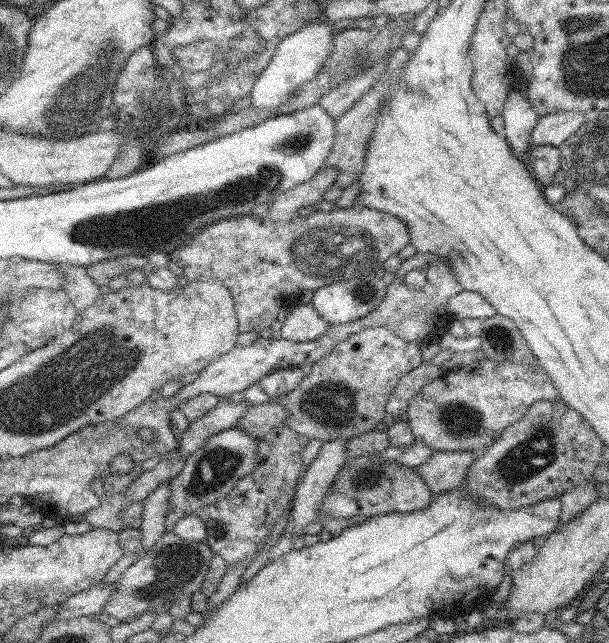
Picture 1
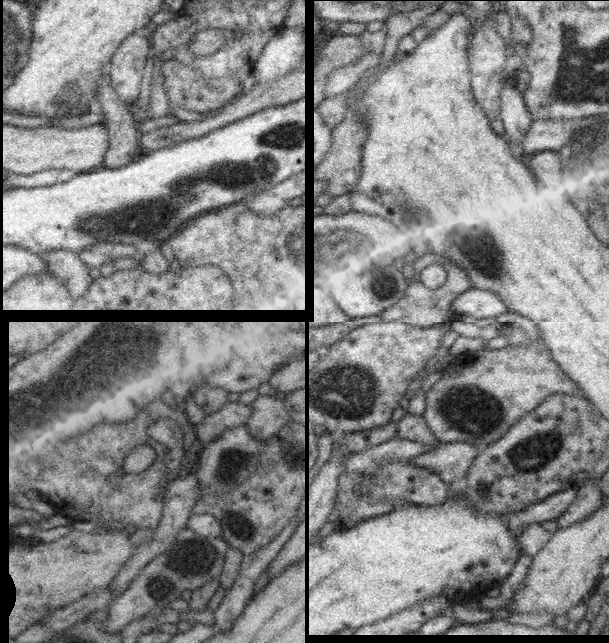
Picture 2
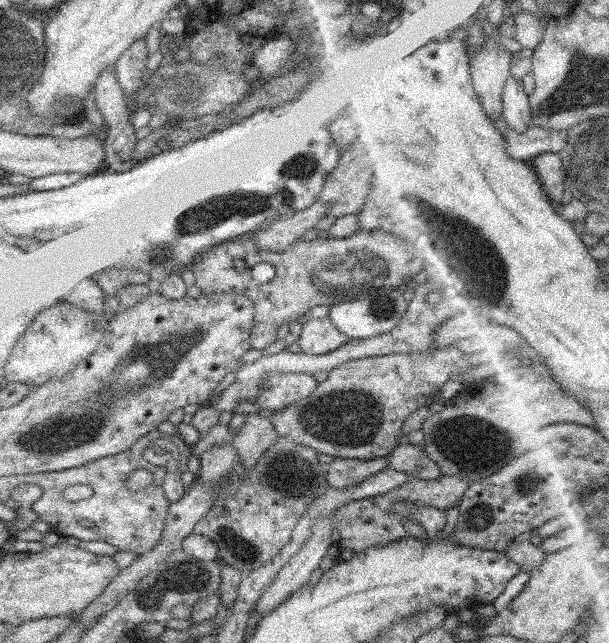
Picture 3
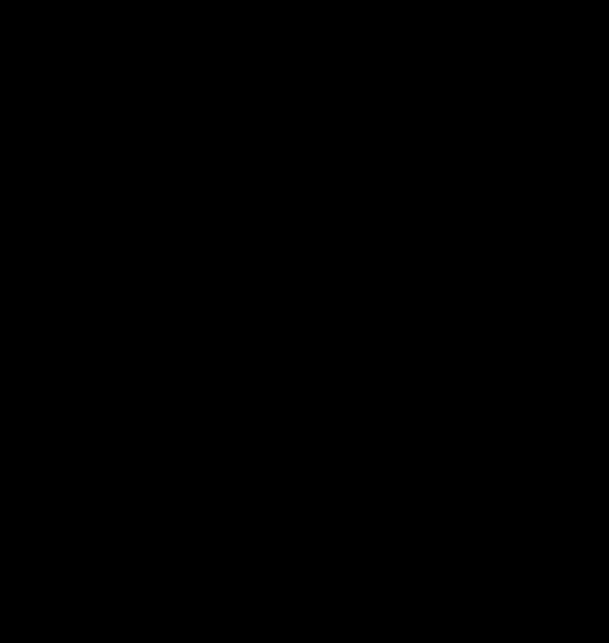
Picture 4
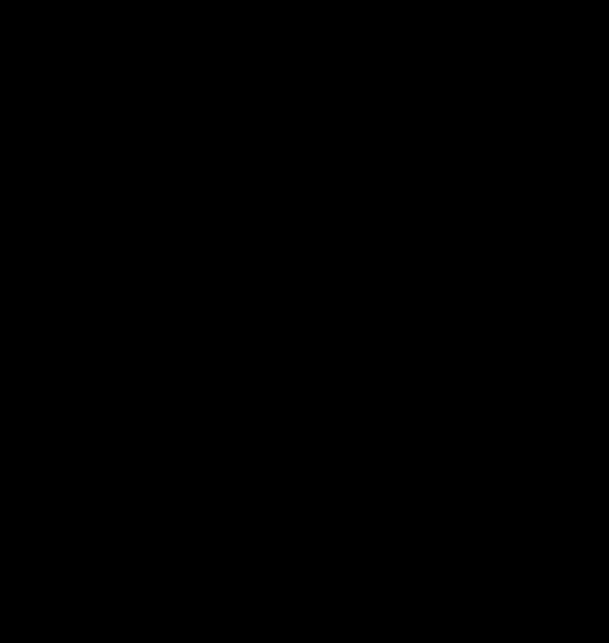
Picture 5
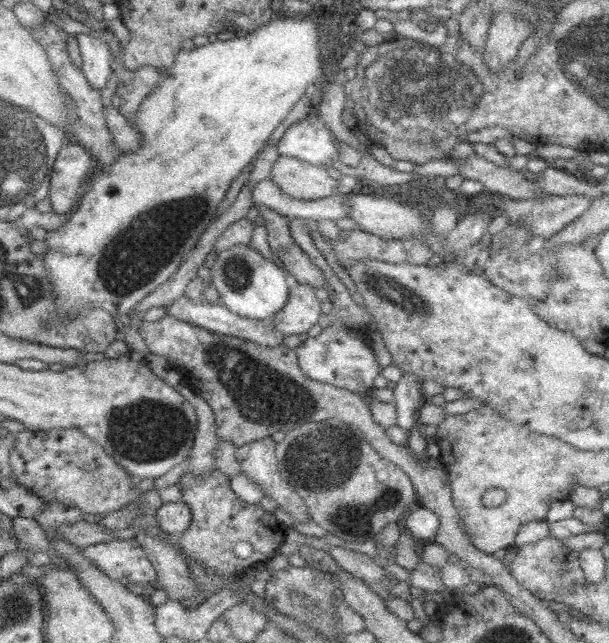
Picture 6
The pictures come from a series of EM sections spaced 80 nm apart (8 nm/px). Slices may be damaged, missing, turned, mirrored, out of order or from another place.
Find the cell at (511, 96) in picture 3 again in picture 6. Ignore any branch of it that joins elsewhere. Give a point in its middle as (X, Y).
(95, 52)

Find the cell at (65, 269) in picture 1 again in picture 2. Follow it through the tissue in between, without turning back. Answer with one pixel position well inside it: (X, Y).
(69, 266)

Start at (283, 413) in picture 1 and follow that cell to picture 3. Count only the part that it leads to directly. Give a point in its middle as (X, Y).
(258, 435)

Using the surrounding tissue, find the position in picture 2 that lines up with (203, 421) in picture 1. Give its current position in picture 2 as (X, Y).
(219, 418)

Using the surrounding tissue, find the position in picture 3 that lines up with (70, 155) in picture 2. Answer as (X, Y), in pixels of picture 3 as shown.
(71, 161)

